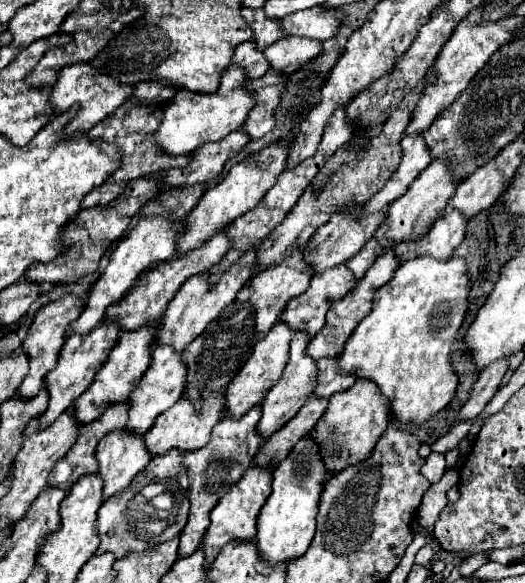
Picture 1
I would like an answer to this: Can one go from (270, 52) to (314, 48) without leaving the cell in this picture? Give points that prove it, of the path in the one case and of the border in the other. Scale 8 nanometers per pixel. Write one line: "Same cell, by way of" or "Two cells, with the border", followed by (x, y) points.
Same cell, by way of (281, 59)

